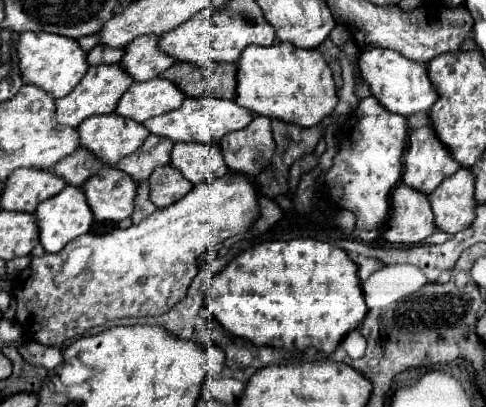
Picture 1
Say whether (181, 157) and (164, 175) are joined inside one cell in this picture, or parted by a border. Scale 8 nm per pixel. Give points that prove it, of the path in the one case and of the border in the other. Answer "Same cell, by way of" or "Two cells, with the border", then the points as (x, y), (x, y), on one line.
Two cells, with the border (170, 163), (175, 169), (182, 172), (186, 180), (195, 185)

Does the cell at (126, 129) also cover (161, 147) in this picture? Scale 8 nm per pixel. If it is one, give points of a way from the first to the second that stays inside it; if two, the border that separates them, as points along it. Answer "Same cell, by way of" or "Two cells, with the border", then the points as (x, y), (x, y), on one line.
Two cells, with the border (115, 167), (122, 158), (136, 152), (151, 133)

